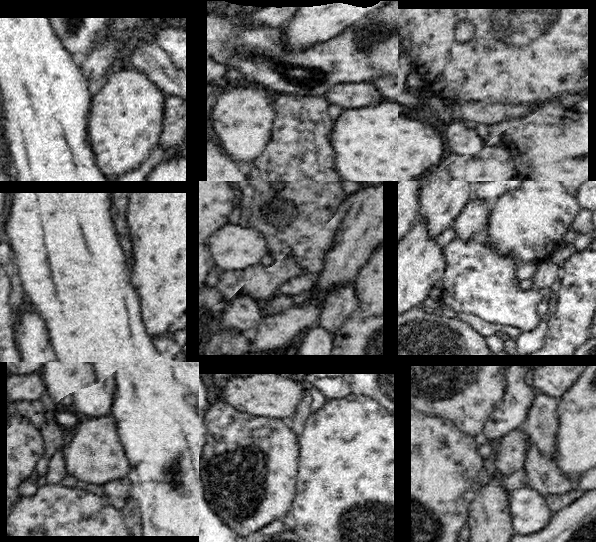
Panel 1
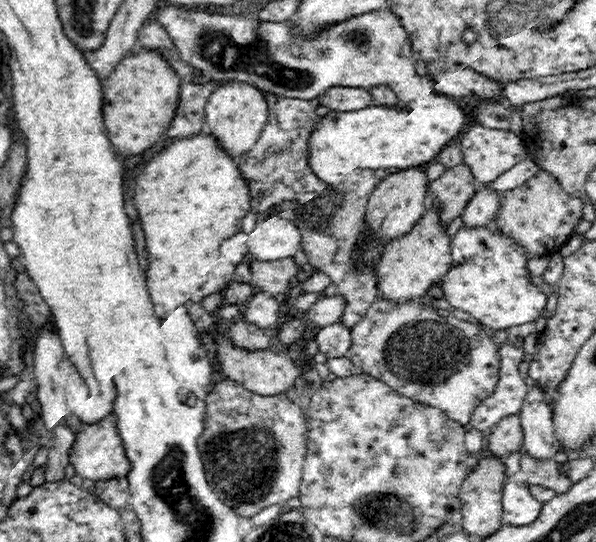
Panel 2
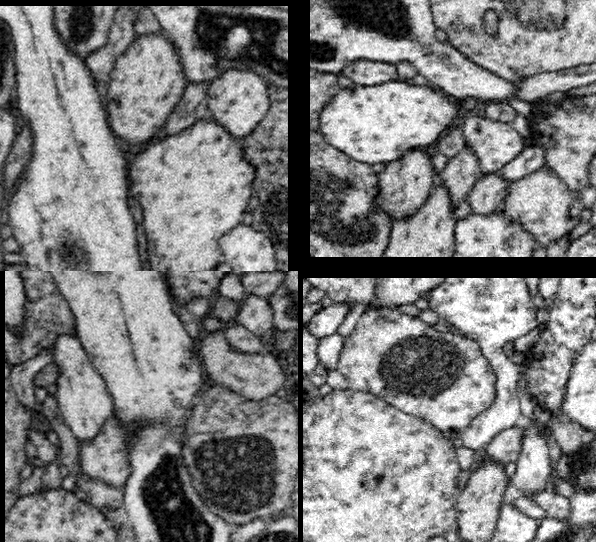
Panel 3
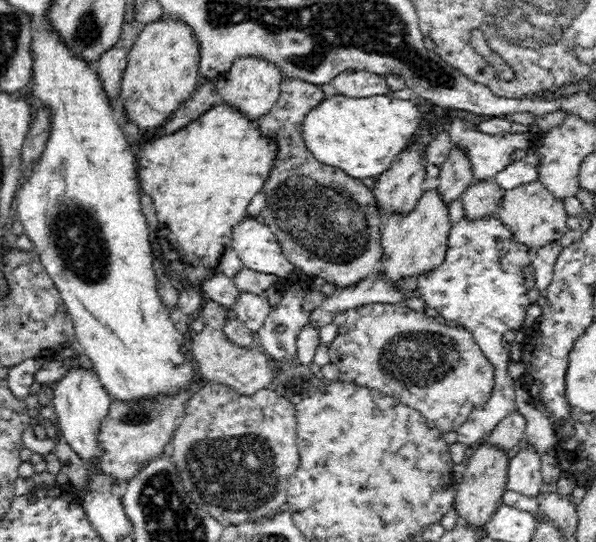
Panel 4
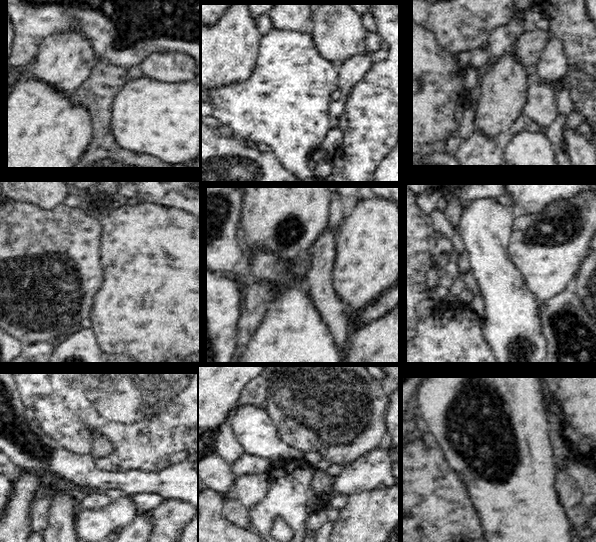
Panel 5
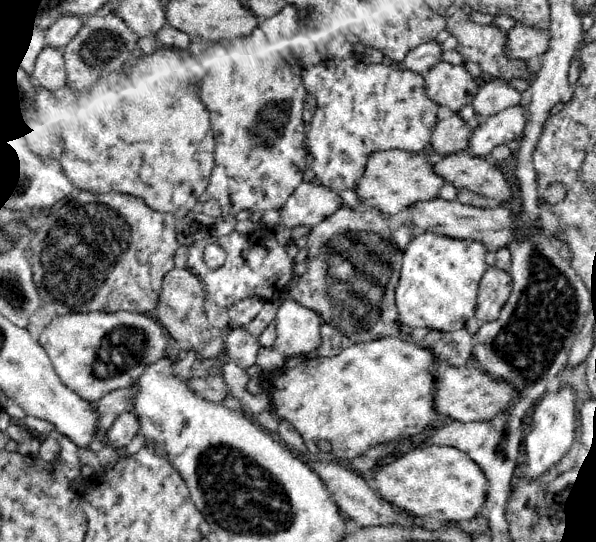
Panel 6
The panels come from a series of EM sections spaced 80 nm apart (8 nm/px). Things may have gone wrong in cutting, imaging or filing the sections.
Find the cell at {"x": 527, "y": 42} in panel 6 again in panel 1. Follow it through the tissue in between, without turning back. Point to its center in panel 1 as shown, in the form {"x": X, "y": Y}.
{"x": 593, "y": 194}

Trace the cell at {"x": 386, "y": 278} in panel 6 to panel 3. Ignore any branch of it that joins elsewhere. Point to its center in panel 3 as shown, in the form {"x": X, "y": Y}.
{"x": 333, "y": 199}

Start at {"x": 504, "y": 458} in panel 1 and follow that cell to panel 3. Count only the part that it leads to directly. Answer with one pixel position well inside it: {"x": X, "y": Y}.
{"x": 506, "y": 447}

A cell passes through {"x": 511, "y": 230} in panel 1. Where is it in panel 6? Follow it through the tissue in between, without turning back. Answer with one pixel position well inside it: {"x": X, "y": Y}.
{"x": 451, "y": 87}

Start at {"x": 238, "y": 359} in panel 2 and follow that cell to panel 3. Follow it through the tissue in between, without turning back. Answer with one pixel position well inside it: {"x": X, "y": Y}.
{"x": 255, "y": 376}

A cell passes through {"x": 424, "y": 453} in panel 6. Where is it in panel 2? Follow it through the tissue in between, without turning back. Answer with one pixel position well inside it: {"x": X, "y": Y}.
{"x": 141, "y": 96}

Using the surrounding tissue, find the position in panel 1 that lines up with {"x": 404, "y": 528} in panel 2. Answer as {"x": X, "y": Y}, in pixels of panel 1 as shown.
{"x": 415, "y": 537}

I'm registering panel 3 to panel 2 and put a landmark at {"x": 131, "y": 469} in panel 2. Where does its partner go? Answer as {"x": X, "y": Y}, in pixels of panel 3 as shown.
{"x": 125, "y": 479}

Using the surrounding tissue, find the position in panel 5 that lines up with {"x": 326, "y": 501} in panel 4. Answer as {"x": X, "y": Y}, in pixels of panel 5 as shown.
{"x": 127, "y": 321}

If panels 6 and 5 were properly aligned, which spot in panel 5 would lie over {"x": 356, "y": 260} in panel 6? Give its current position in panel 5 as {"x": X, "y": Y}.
{"x": 338, "y": 402}

